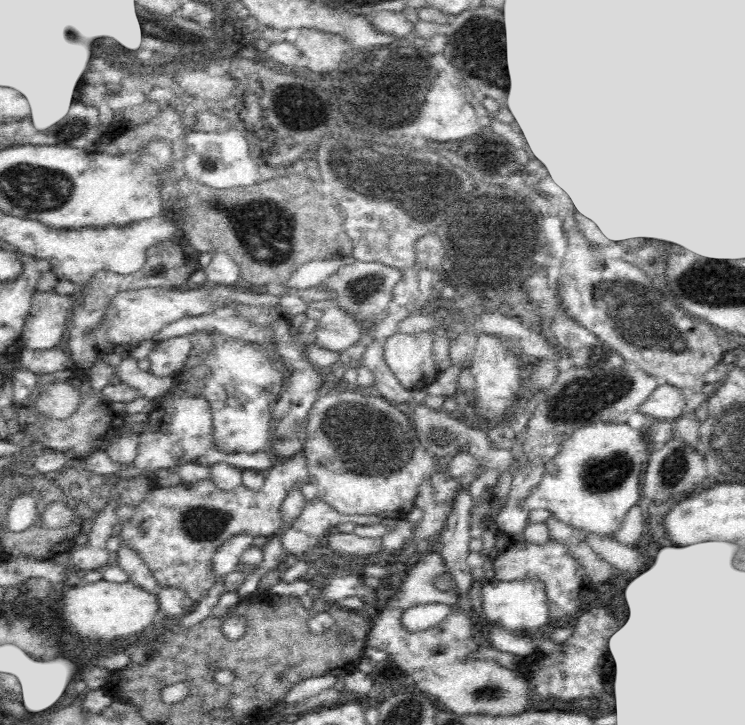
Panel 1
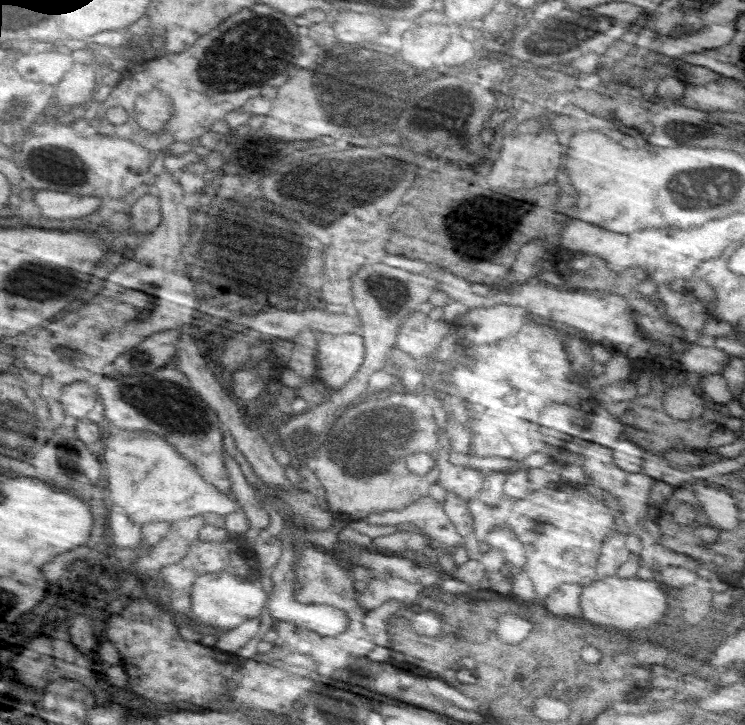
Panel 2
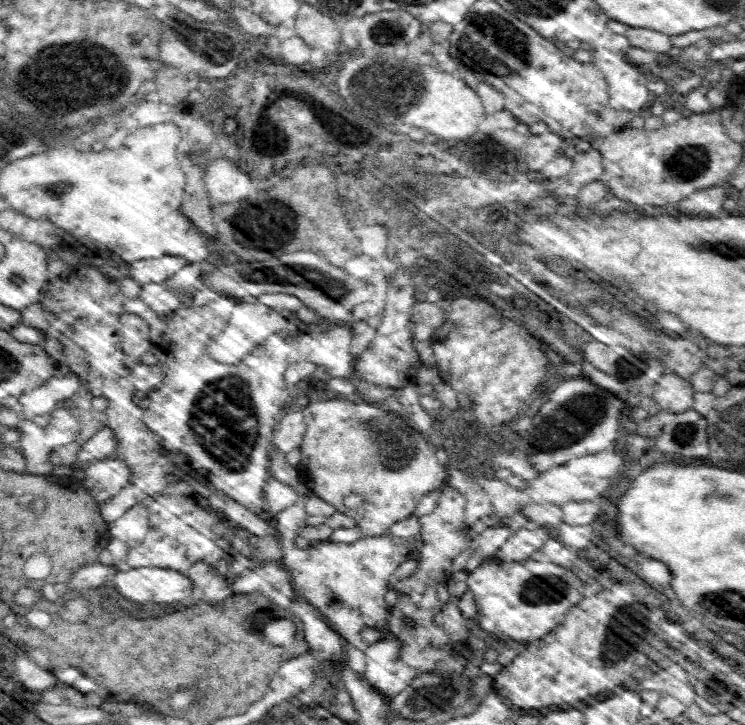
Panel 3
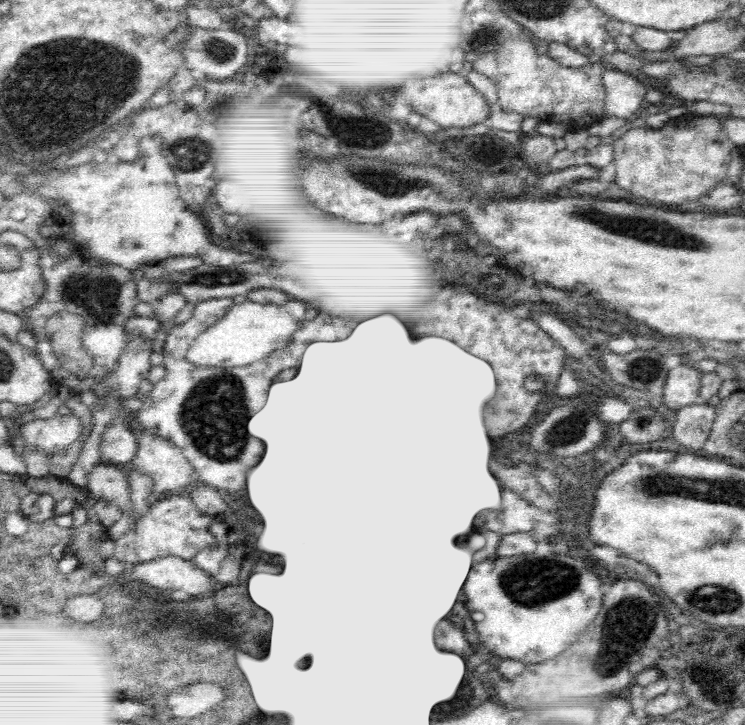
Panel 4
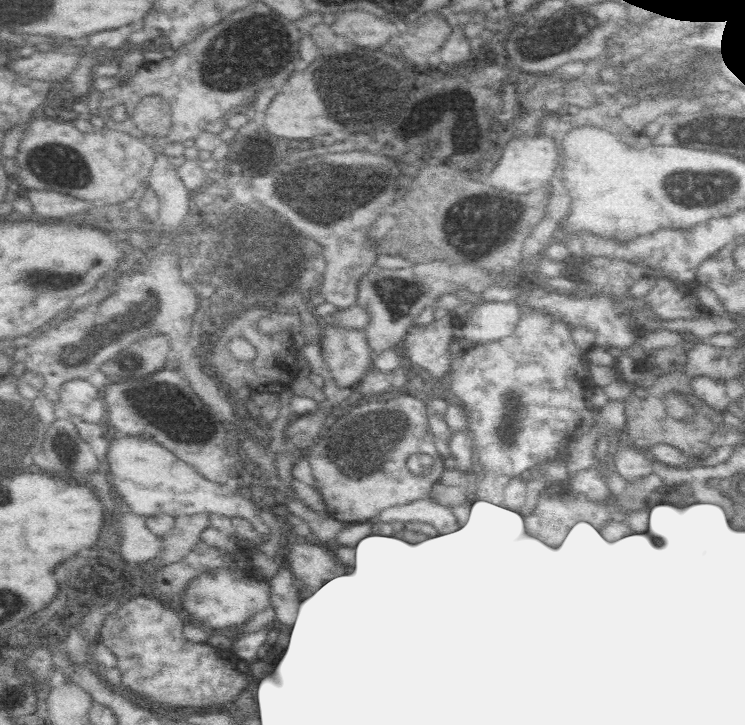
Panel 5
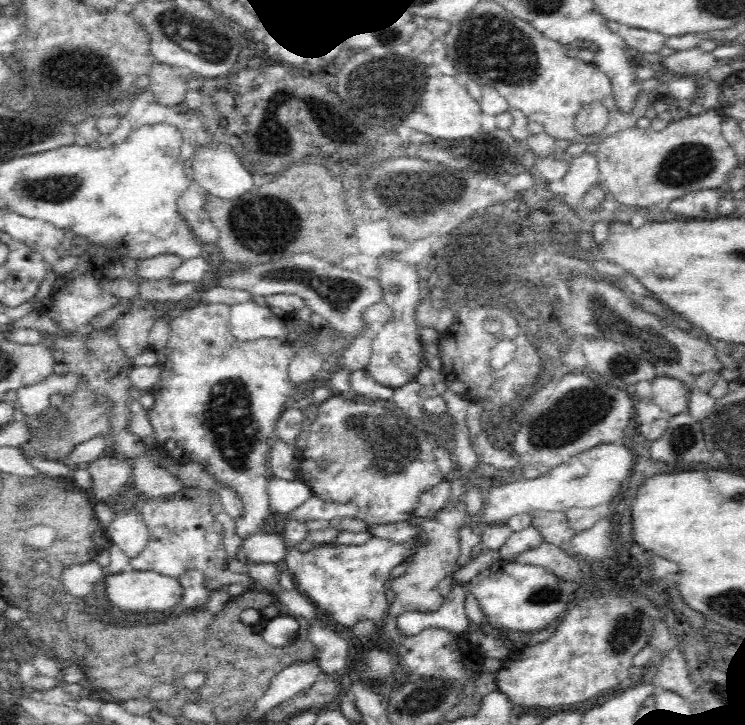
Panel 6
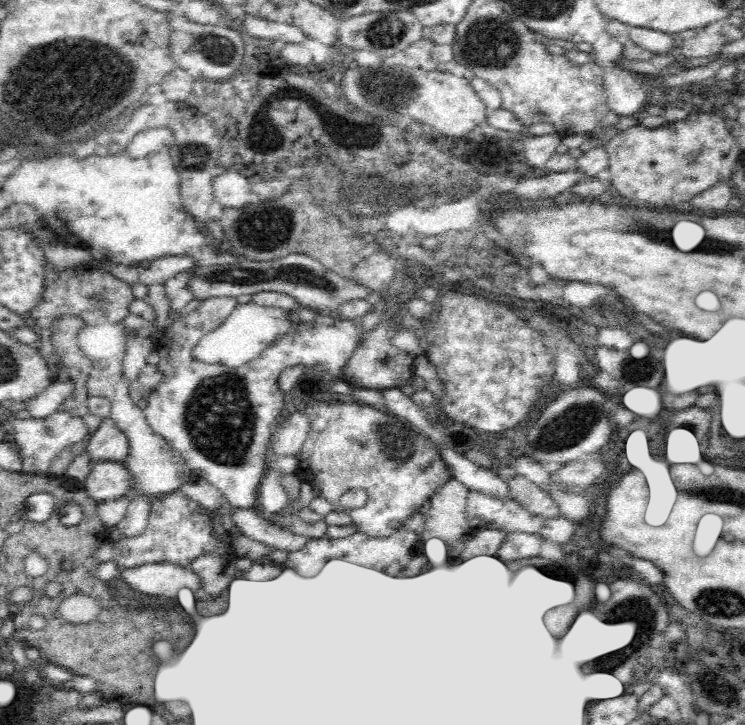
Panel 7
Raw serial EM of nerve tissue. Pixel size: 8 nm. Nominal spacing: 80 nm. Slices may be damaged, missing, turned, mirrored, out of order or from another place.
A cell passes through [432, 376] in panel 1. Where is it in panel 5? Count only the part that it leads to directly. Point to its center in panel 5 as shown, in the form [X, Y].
[345, 354]

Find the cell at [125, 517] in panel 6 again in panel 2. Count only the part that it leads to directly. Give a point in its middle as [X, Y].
[614, 554]

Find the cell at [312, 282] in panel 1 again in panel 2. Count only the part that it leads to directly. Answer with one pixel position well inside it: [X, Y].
[604, 317]

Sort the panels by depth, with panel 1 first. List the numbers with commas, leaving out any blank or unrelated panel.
1, 2, 5, 6, 3, 7, 4

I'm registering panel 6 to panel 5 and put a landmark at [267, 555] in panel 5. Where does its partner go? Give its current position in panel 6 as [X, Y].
[477, 555]

